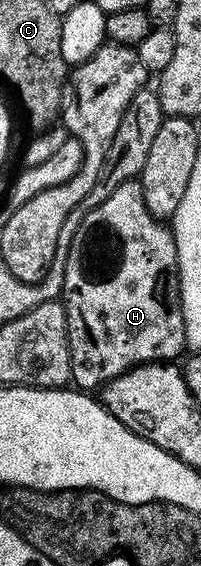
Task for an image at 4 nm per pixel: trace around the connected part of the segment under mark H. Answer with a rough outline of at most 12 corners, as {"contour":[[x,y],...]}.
{"contour":[[139,180],[63,258],[71,384],[185,352],[178,251]]}

